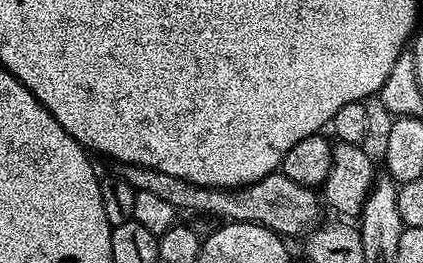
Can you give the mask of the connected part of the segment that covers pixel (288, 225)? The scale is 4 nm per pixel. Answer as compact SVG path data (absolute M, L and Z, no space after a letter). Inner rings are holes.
M121 165L119 176L127 179L133 189L156 194L164 202L171 203L171 207L177 211L190 209L191 212L202 213L205 217L222 217L220 220L225 223L246 221L252 225L259 224L286 238L293 237L296 233L308 234L311 227L322 220L322 198L312 189L299 183L291 183L291 179L287 179L287 175L279 171L268 173L253 185L242 185L240 189L212 189L193 185L187 179L179 179L179 175L166 175L164 171L155 171L142 165Z

